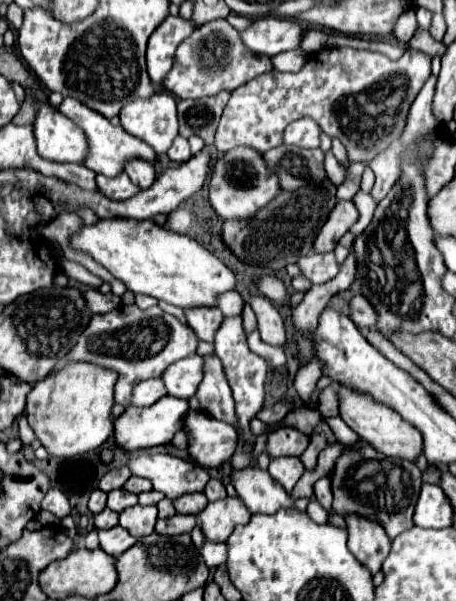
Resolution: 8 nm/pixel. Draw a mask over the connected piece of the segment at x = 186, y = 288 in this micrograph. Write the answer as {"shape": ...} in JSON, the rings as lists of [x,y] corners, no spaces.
{"shape":[[[100,219],[72,237],[72,247],[86,251],[102,263],[130,291],[162,299],[182,309],[216,307],[218,297],[236,287],[234,273],[192,237],[174,233],[154,221],[132,223],[130,219]]]}

